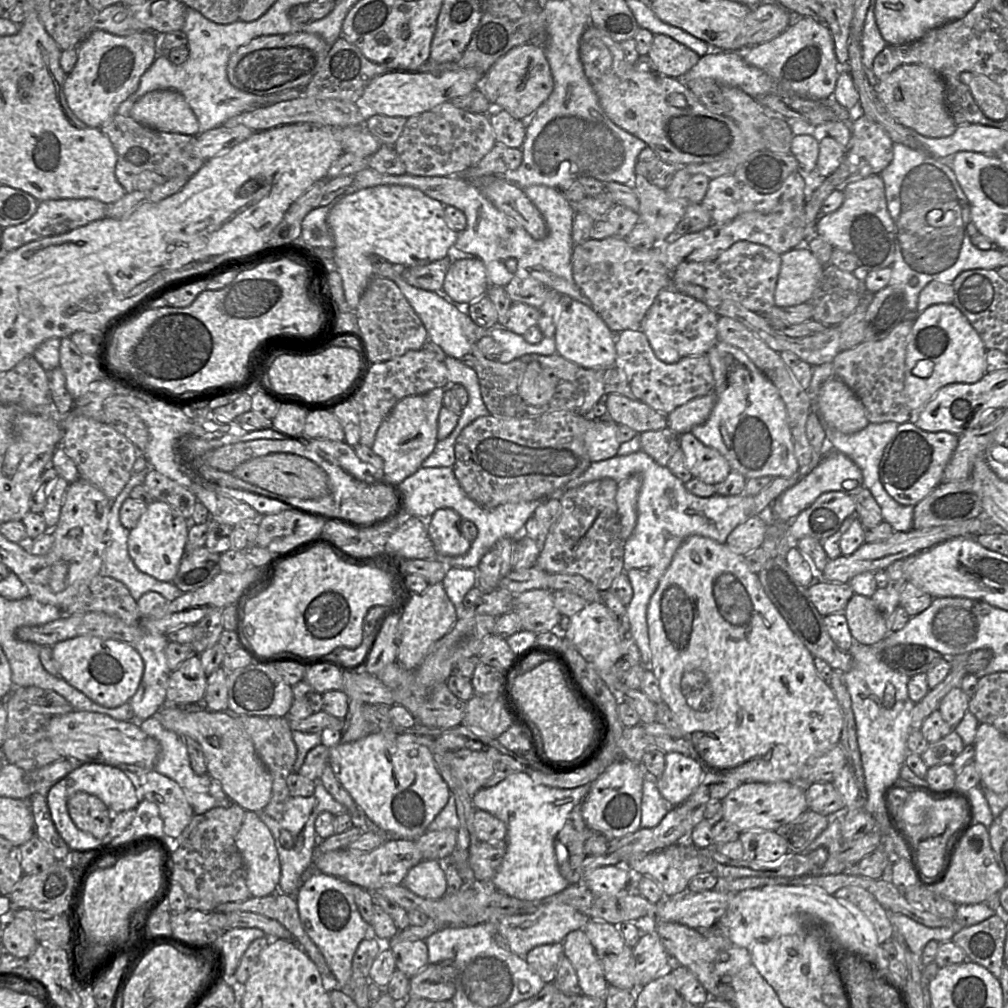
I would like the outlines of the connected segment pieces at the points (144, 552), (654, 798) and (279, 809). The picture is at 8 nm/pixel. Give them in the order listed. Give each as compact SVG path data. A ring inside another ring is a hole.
M154 500L128 536L128 552L136 567L157 580L172 582L185 555L190 523L169 504Z
M646 774L642 787L641 828L656 827L672 808L661 796L655 779Z
M236 716L240 716L240 722L250 736L259 757L273 780L272 796L270 802L264 808L264 812L276 820L281 820L286 802L291 797L287 786L287 778L293 773L297 759L297 747L293 740L293 730L290 727L289 720L284 716Z

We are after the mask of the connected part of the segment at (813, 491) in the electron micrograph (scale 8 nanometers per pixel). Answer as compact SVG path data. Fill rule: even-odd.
M832 450L791 488L787 489L772 505L772 517L789 523L803 510L808 508L819 496L830 491L841 491L855 496L864 488L860 468L845 454Z

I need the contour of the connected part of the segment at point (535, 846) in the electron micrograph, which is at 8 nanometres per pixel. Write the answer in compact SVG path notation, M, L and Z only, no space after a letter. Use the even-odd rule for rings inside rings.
M513 772L492 787L483 787L472 797L476 809L484 810L503 821L507 828L505 842L506 854L491 883L501 892L525 901L542 901L565 890L570 883L560 872L556 858L555 843L558 833L563 829L569 814L578 808L590 791L590 785L572 789L560 789L537 784L524 772Z

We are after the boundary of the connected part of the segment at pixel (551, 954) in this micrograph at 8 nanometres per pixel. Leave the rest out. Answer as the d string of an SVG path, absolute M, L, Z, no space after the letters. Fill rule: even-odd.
M562 943L540 945L530 950L525 961L545 984L553 983L559 960L564 956Z

